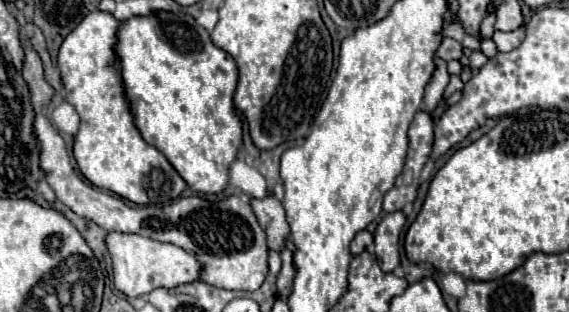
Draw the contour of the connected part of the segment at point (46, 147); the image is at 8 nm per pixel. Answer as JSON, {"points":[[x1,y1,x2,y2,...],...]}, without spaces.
{"points":[[26,37,22,39,22,45,24,45,22,77,30,89,32,107,36,109,34,129,36,129,36,143,40,145,40,169,44,171,44,179,54,189,58,201,70,207,76,215,98,223,106,231,136,233,142,237,166,241,186,249,188,253,196,255,198,261,204,263,200,279,206,281,208,285,234,289,234,291,256,291,264,283,264,277,268,275,268,245,266,245,266,233,258,225,250,201,246,197,236,197,236,195,224,199,212,197,212,201,204,197,182,197,178,203,168,205,164,213,164,209,156,205,130,207,120,197,112,197,106,191,84,181,68,161,64,139,52,127,50,119,44,115,44,109,48,109,54,97,54,89,44,77,40,55,36,53,36,49]]}

